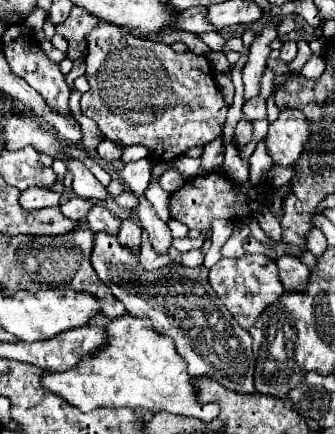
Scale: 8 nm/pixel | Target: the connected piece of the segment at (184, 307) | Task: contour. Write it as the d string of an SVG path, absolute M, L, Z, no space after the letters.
M103 231L95 235L95 247L93 247L91 263L93 263L93 269L97 271L99 279L125 305L129 315L151 319L157 333L167 335L167 337L173 339L177 353L189 365L189 375L191 377L211 377L217 383L221 383L225 389L235 391L235 393L255 393L255 387L253 387L255 357L253 357L253 351L251 351L251 335L237 321L233 321L233 315L227 311L225 305L217 305L219 303L217 295L207 281L209 269L205 269L201 265L201 267L193 267L193 269L189 269L189 267L167 269L165 273L163 273L163 269L145 271L139 265L139 251L123 247L119 243L117 235L109 235L109 233L103 233Z

